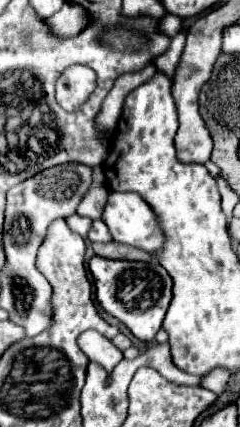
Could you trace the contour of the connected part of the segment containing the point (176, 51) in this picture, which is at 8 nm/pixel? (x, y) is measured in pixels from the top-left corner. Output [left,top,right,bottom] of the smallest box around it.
[170,31,186,81]

